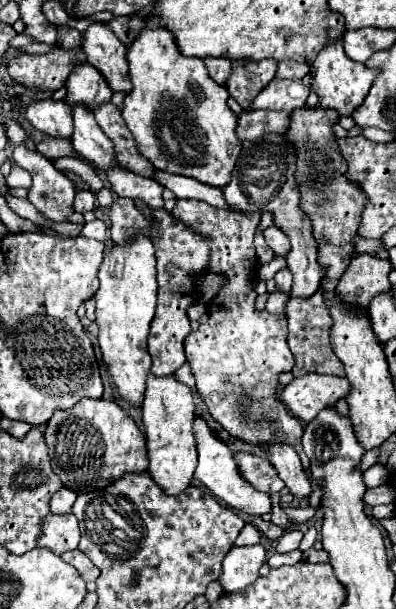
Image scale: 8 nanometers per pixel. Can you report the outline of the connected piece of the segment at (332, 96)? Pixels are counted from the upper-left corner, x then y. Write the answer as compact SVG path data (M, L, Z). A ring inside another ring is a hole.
M342 37L334 43L328 43L312 63L312 89L320 97L320 107L336 109L340 115L350 115L364 101L376 77L376 69L368 69L364 63L356 63L344 53Z

